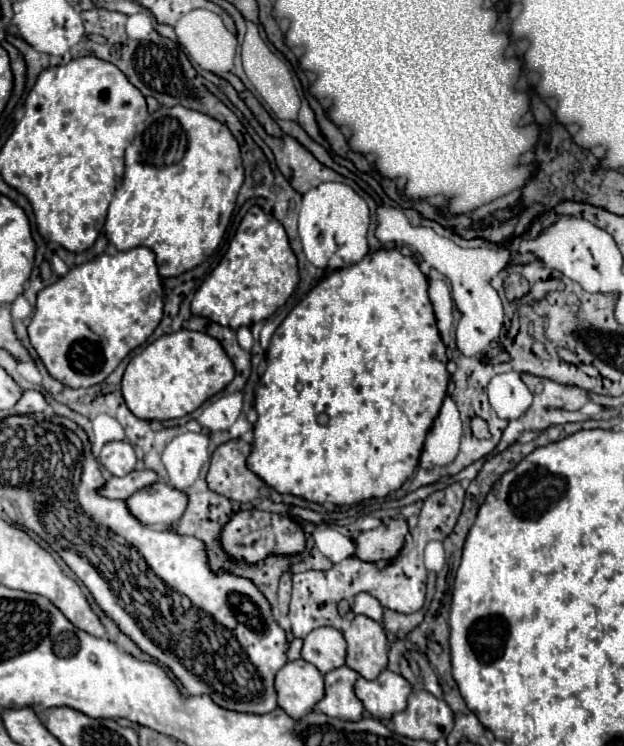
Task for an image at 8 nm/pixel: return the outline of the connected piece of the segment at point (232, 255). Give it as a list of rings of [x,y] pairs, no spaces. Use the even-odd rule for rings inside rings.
[[[252,206],[242,218],[228,252],[212,274],[202,282],[192,300],[192,312],[228,328],[252,326],[254,322],[268,320],[286,300],[294,294],[298,284],[298,260],[288,244],[284,226]]]

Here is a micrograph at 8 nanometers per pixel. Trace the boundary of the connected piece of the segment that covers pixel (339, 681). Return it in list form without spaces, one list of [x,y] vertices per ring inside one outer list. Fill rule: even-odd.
[[[348,666],[334,668],[324,674],[324,698],[314,706],[314,710],[342,720],[360,720],[364,706],[354,694],[354,682],[358,674]]]

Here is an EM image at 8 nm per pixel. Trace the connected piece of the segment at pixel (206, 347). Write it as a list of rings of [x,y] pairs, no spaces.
[[[178,330],[164,334],[138,352],[122,376],[122,394],[128,410],[142,420],[174,420],[200,408],[234,378],[234,366],[218,340],[208,334]]]

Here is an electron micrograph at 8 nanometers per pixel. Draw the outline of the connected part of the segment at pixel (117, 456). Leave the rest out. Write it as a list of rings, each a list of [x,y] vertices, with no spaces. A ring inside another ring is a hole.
[[[108,442],[100,456],[98,462],[114,476],[126,476],[128,472],[132,472],[136,468],[136,454],[134,448],[128,442]]]

